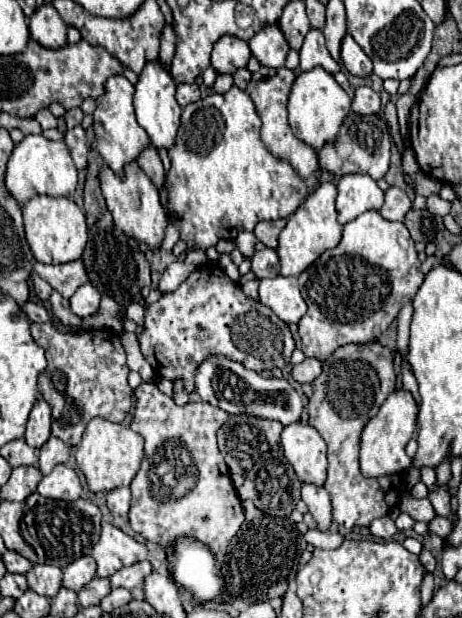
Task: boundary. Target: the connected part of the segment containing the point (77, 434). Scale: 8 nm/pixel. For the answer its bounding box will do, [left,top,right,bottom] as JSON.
[32,322,132,446]

